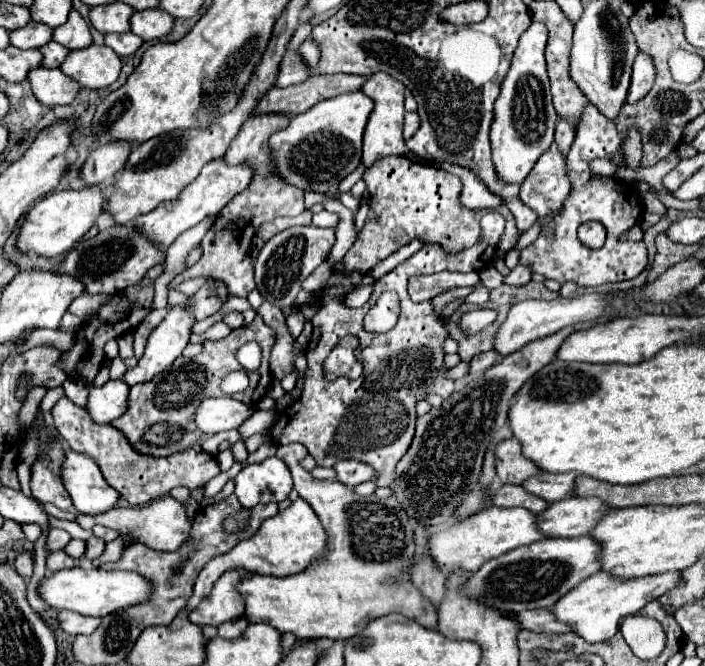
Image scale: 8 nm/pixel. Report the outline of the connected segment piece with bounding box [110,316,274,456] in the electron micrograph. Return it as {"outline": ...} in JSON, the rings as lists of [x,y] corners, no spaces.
{"outline":[[[256,316],[248,328],[232,330],[222,340],[216,340],[216,342],[204,340],[202,352],[192,360],[180,356],[168,370],[160,372],[160,376],[156,376],[152,382],[132,386],[128,394],[128,416],[120,416],[110,424],[128,438],[130,446],[136,452],[146,456],[172,456],[174,452],[182,452],[194,446],[202,436],[202,432],[192,424],[192,412],[196,412],[196,408],[200,406],[200,400],[224,396],[224,392],[220,390],[220,380],[226,372],[240,368],[240,364],[236,364],[234,352],[250,340],[256,340],[262,348],[262,366],[254,372],[248,372],[250,386],[242,394],[236,394],[236,398],[248,406],[260,402],[272,386],[268,356],[274,344],[274,336],[272,336],[272,330],[262,322],[262,318]]]}

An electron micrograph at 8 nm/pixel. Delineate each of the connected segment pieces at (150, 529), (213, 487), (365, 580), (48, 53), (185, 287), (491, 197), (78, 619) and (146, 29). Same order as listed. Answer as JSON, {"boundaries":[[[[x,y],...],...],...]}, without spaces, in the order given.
{"boundaries":[[[[164,496],[154,500],[148,506],[128,506],[128,508],[114,508],[108,510],[104,514],[96,514],[96,516],[86,516],[86,514],[78,514],[76,522],[86,530],[91,530],[94,525],[108,526],[120,532],[136,532],[138,542],[148,544],[148,548],[156,548],[156,550],[176,550],[180,548],[180,544],[184,544],[184,540],[188,540],[188,532],[190,532],[190,520],[186,516],[186,504],[178,502],[172,496]]],[[[235,461],[232,467],[227,472],[221,472],[218,476],[214,477],[206,486],[204,487],[204,497],[210,498],[217,495],[224,485],[234,476],[242,470],[242,463]]],[[[298,442],[280,446],[276,452],[276,456],[288,464],[300,498],[312,506],[326,530],[324,554],[312,560],[306,570],[292,576],[274,578],[254,572],[244,578],[236,590],[244,596],[244,618],[248,624],[264,622],[280,634],[294,634],[298,640],[346,640],[360,634],[370,620],[400,612],[424,628],[434,630],[438,612],[412,584],[400,584],[400,588],[382,584],[382,578],[396,576],[396,568],[414,552],[414,530],[406,512],[392,496],[386,500],[378,500],[374,494],[358,496],[342,482],[312,478],[310,472],[298,464],[306,454],[306,448]]],[[[48,42],[48,44],[44,44],[42,48],[40,48],[40,52],[44,54],[44,62],[42,62],[42,66],[46,66],[46,68],[60,68],[60,64],[64,62],[64,58],[68,56],[68,48],[64,48],[62,44],[58,44],[58,42]]],[[[200,276],[200,278],[190,278],[186,282],[182,282],[178,286],[178,290],[182,290],[186,296],[192,296],[198,288],[202,288],[202,282],[206,282],[206,276]]],[[[444,162],[442,168],[462,178],[462,184],[464,184],[462,204],[466,208],[476,208],[476,204],[482,204],[482,206],[492,204],[492,208],[498,208],[500,204],[504,204],[504,200],[498,194],[492,194],[488,190],[488,186],[478,178],[478,174],[474,174],[470,168],[458,166],[458,164],[448,164],[448,162]]],[[[58,612],[56,620],[58,620],[58,626],[60,626],[64,632],[72,634],[72,636],[92,634],[92,632],[100,626],[100,618],[80,616],[78,612]]],[[[160,8],[142,10],[132,16],[130,24],[132,24],[134,34],[142,36],[146,42],[152,42],[152,40],[166,38],[172,32],[174,16],[170,16],[168,12],[164,12]]]]}

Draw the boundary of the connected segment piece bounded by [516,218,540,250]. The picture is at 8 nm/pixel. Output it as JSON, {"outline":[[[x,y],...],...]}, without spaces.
{"outline":[[[540,218],[534,222],[534,226],[530,230],[526,230],[522,236],[520,236],[520,242],[516,246],[520,246],[520,250],[524,250],[528,244],[532,244],[540,234]]]}

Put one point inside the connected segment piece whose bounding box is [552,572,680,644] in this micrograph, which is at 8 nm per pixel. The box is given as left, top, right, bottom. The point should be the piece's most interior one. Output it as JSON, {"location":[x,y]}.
{"location":[593,609]}

